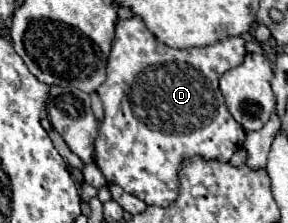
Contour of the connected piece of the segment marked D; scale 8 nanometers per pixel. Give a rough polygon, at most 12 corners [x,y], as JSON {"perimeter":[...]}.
{"perimeter":[[121,19],[97,89],[107,183],[169,207],[185,159],[245,131],[219,77],[245,39],[173,49]]}

